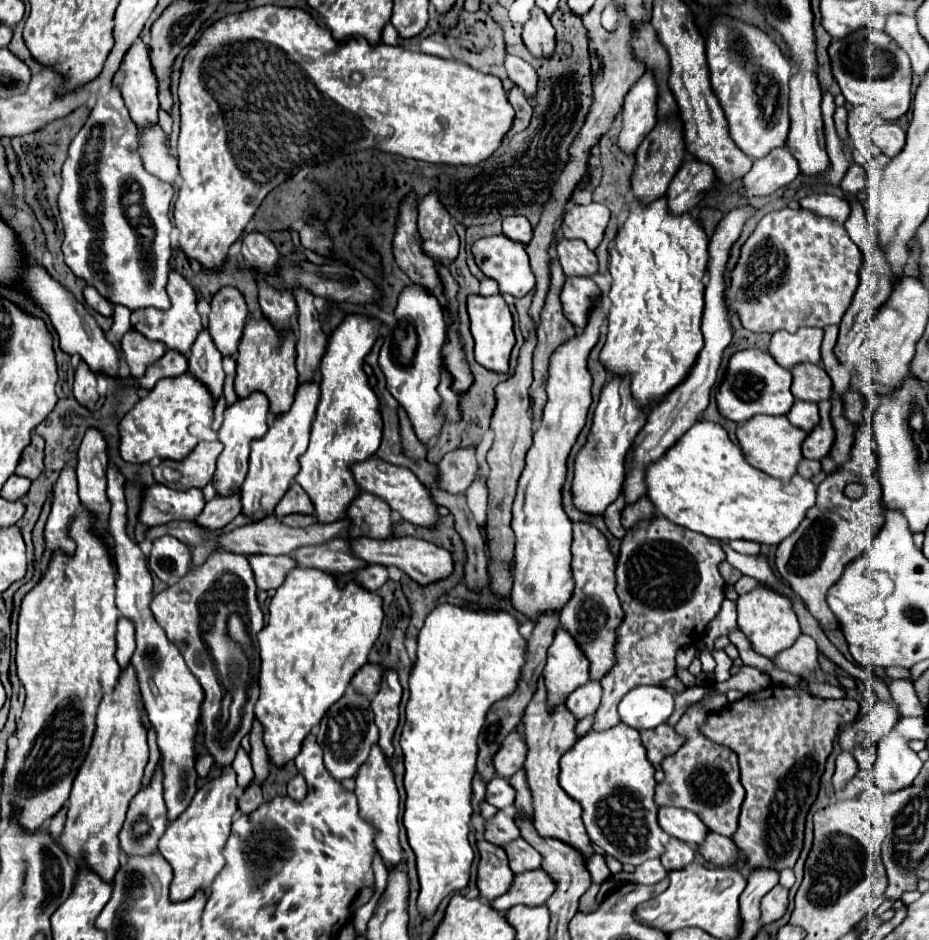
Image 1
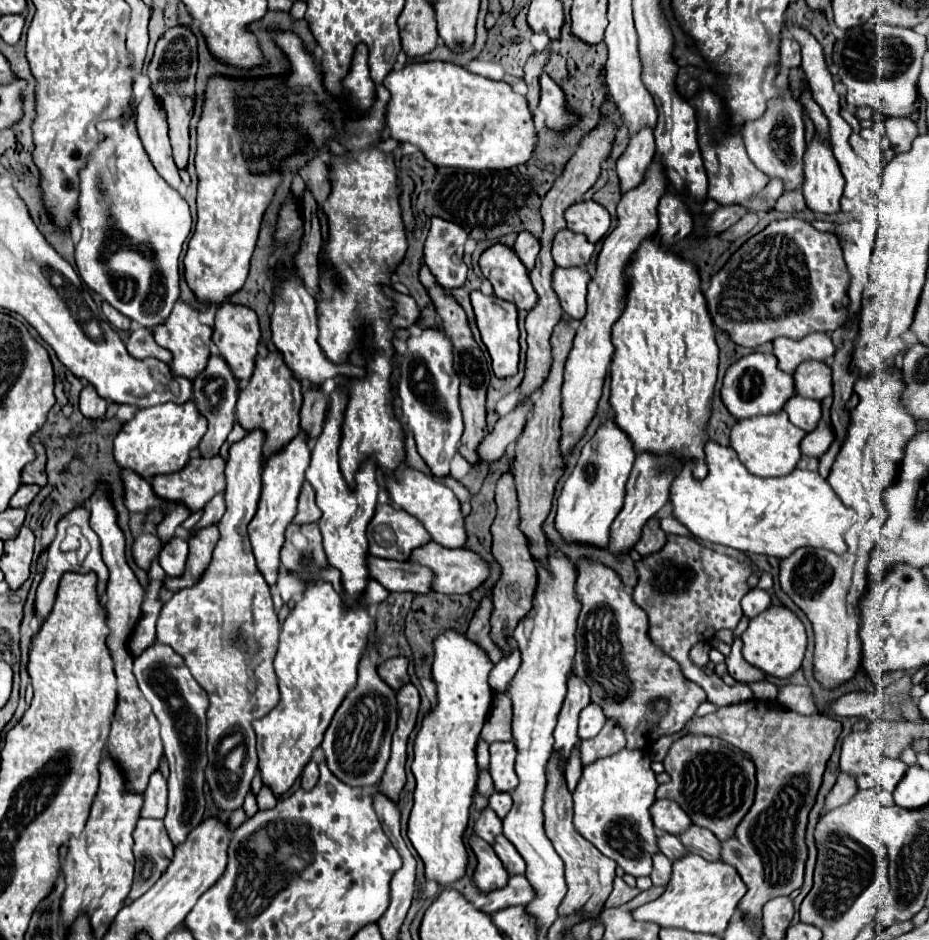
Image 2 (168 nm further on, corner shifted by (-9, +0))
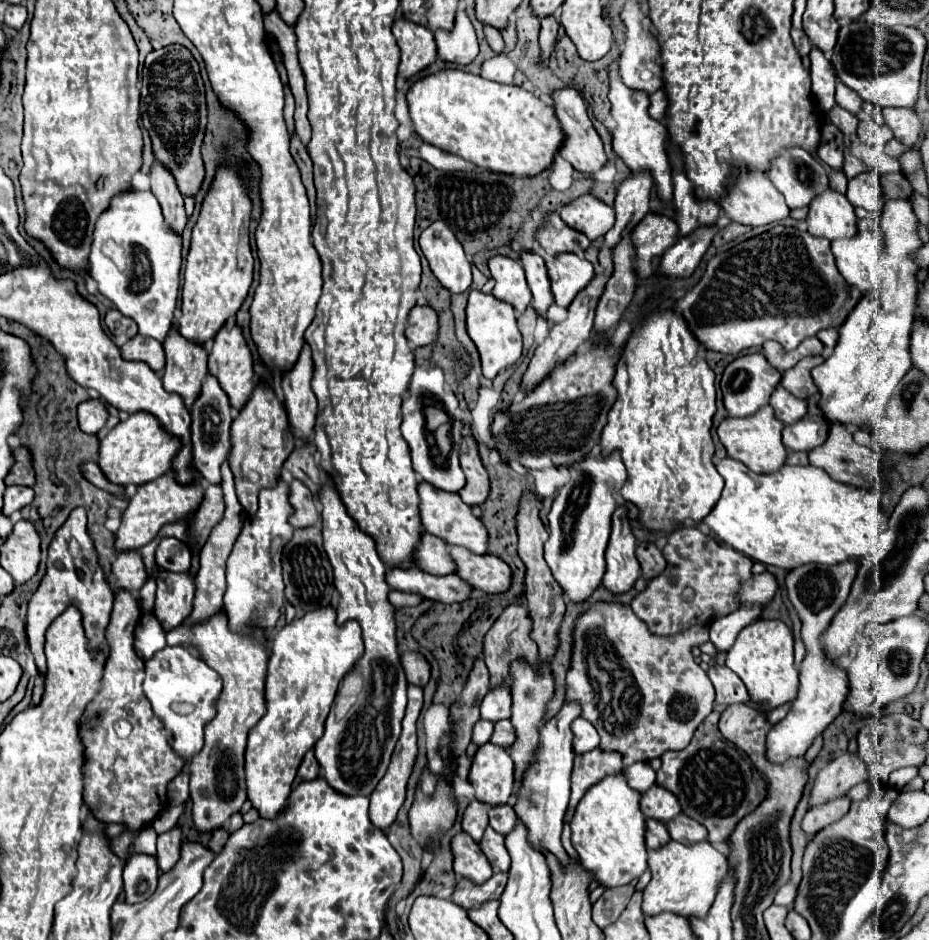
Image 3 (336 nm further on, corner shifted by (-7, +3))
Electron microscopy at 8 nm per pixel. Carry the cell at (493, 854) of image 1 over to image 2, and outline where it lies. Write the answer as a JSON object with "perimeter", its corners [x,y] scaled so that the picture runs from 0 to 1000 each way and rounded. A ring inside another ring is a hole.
{"perimeter":[[[507,888],[505,899],[509,901],[509,905],[513,910],[511,941],[520,950],[541,946],[544,937],[548,937],[548,929],[546,929],[546,924],[541,924],[539,914],[531,907],[531,901],[524,895],[518,895],[518,890],[513,890],[513,888]]]}

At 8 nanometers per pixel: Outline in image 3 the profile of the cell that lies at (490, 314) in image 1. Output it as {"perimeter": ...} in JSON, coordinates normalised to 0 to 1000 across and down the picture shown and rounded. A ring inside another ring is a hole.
{"perimeter":[[[507,309],[503,323],[503,355],[516,372],[518,396],[522,402],[533,402],[537,394],[554,387],[561,379],[561,355],[557,351],[554,330],[548,321],[535,319],[529,313]]]}

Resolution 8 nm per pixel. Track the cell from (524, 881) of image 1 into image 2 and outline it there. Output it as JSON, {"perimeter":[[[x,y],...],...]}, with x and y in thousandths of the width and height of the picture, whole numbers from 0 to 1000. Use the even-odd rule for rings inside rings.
{"perimeter":[[[550,931],[548,939],[541,946],[529,948],[524,952],[526,961],[518,965],[518,969],[522,971],[533,971],[550,963],[569,963],[569,959],[574,959],[576,954],[574,941],[569,941],[569,935],[565,931]]]}

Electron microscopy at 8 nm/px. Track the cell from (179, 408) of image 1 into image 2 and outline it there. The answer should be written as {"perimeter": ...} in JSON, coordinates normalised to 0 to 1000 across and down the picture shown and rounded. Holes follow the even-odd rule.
{"perimeter":[[[208,424],[199,431],[167,431],[160,435],[150,435],[141,448],[132,452],[124,467],[124,490],[132,499],[143,499],[154,507],[165,507],[171,503],[193,501],[206,488],[206,480],[212,478],[216,465],[221,463],[223,448],[212,437]]]}

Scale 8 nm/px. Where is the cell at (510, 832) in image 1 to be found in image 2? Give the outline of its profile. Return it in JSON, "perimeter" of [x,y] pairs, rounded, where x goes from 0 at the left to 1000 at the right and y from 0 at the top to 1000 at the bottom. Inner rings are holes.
{"perimeter":[[[522,861],[518,863],[513,876],[511,876],[511,886],[522,893],[524,897],[531,897],[535,888],[541,886],[541,873],[531,865],[531,861]]]}

